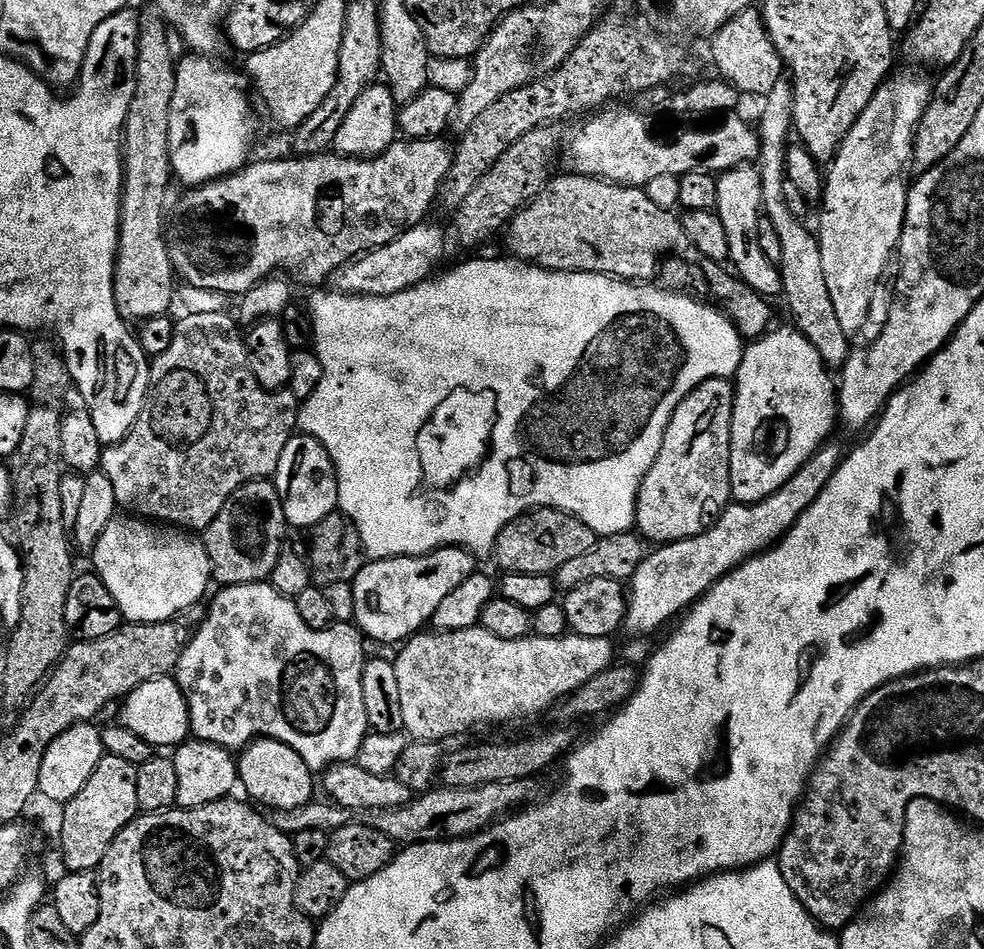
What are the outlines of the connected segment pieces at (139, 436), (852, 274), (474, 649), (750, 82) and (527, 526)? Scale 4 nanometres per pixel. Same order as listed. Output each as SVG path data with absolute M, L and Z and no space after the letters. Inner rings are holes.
M227 311L185 315L184 321L175 325L170 346L151 361L148 393L138 422L124 440L103 449L100 468L114 486L117 505L133 517L202 534L218 518L218 510L226 506L226 498L234 490L246 482L275 477L282 450L297 431L301 400L290 390L267 392L254 378L244 336L237 321L228 315Z
M896 76L884 81L880 85L880 89L874 94L874 98L868 103L867 110L857 118L854 127L846 134L844 141L840 143L840 149L836 152L836 158L832 161L826 172L824 182L824 199L822 201L822 209L824 213L820 216L820 230L818 229L818 237L822 254L822 267L825 271L825 280L827 289L830 290L830 296L836 309L836 315L840 321L842 330L849 336L859 335L861 328L866 324L871 306L876 301L876 287L880 284L880 279L884 276L884 271L888 268L888 263L893 263L894 253L900 246L900 235L904 229L904 219L906 218L906 206L908 205L908 189L910 180L904 177L904 164L906 166L912 164L912 147L916 141L916 127L920 125L920 119L928 104L934 95L934 84L930 79L923 80L920 76Z
M479 626L457 632L428 630L417 634L394 656L404 732L413 741L445 742L451 736L460 736L463 732L472 732L487 724L508 724L511 720L524 720L539 712L547 713L571 692L586 686L590 678L612 667L612 643L609 638L586 638L575 634L562 638L542 638L529 634L520 640L507 640Z
M759 7L747 8L742 14L736 15L722 30L716 32L710 44L712 44L712 58L719 70L717 73L740 92L767 95L784 76L783 60L777 54L777 48L765 28L763 13Z
M538 508L508 524L498 534L494 560L500 563L501 573L538 574L552 576L566 562L586 554L597 542L597 535L586 522L558 508Z

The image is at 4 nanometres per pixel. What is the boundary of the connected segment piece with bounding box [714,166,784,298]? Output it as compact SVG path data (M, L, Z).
M741 166L723 173L716 181L718 198L714 209L720 217L722 230L726 230L726 256L735 275L750 286L759 296L773 298L783 293L783 278L777 261L766 256L759 241L758 226L762 217L762 178L756 166Z

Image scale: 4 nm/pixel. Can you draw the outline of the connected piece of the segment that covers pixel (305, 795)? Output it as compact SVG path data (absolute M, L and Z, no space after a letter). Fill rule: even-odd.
M257 738L239 753L239 787L248 791L249 801L257 805L265 804L272 812L298 810L298 806L313 803L315 796L312 795L315 794L316 788L318 792L318 784L312 779L314 779L312 768L306 766L306 762L302 762L302 758L294 749L277 740Z

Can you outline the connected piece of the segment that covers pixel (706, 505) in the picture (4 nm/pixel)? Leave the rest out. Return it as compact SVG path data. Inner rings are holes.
M731 379L702 382L674 410L662 450L636 499L636 527L645 541L663 546L708 531L732 500L730 442L736 389Z

